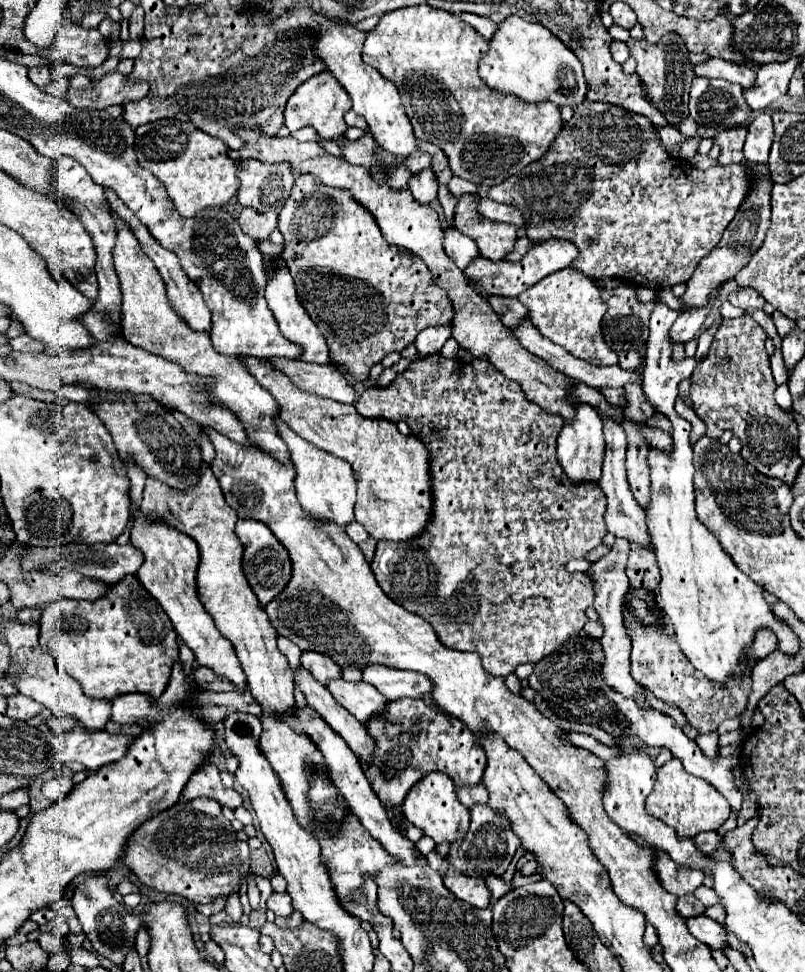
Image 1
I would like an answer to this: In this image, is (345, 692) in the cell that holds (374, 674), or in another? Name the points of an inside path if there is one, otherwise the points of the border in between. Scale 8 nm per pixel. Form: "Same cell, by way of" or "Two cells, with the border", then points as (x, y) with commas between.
Two cells, with the border (362, 680), (373, 685), (389, 702)

